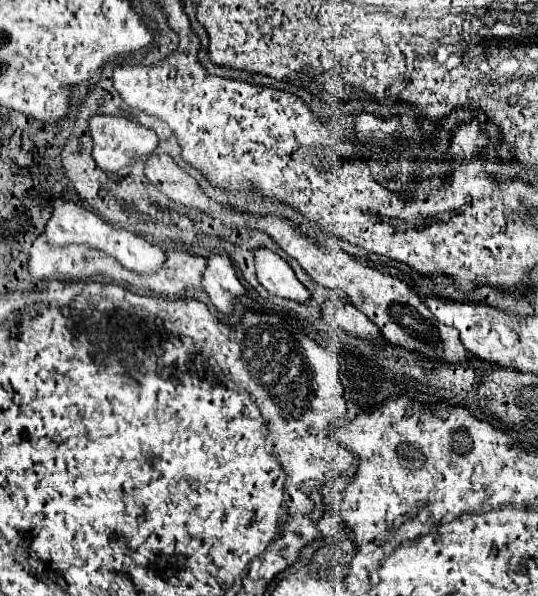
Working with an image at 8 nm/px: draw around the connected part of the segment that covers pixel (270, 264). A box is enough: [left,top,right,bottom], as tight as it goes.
[253,248,309,302]

